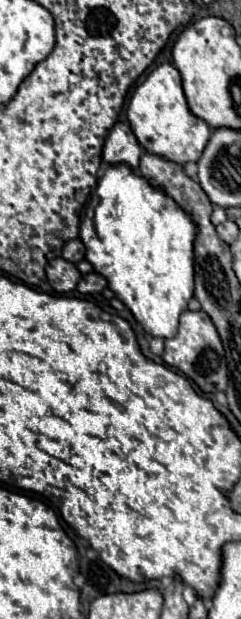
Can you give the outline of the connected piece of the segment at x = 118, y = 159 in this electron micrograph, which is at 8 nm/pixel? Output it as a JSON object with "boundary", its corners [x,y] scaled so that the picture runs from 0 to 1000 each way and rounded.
{"boundary":[[[485,199],[461,215],[436,225],[436,237],[427,237],[427,260],[444,267],[527,267],[544,273],[568,273],[577,267],[577,254],[585,254],[593,241],[577,237],[577,228],[560,225],[560,218],[544,215],[527,199]]]}

